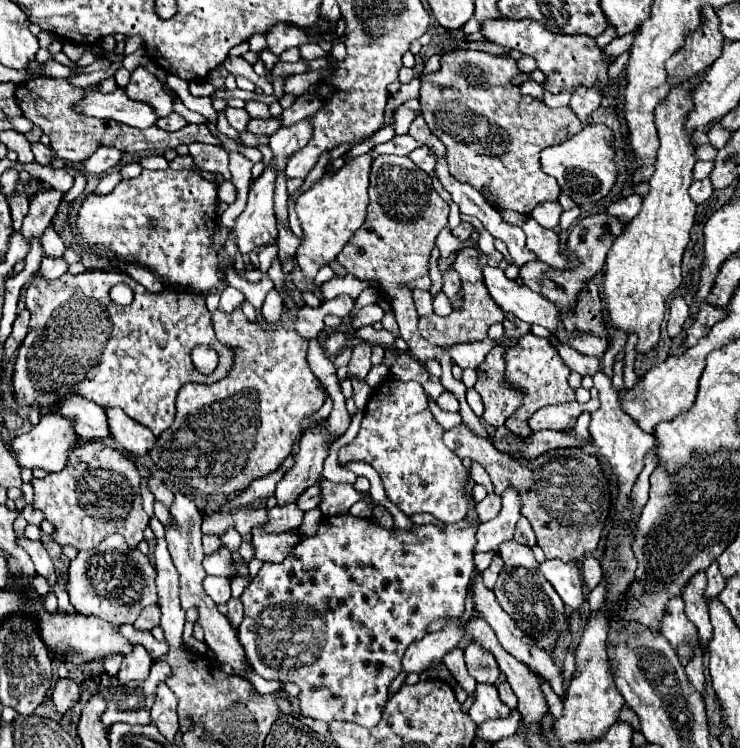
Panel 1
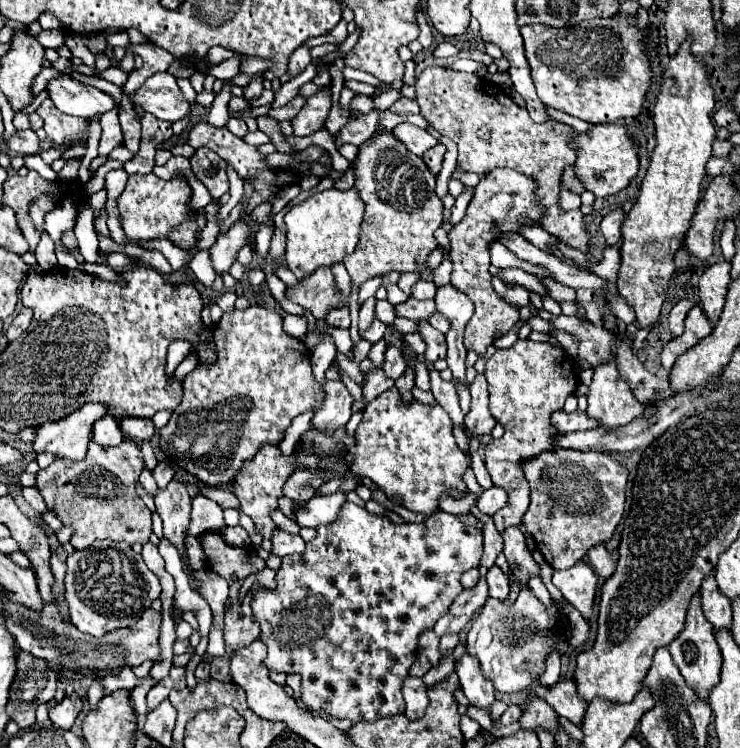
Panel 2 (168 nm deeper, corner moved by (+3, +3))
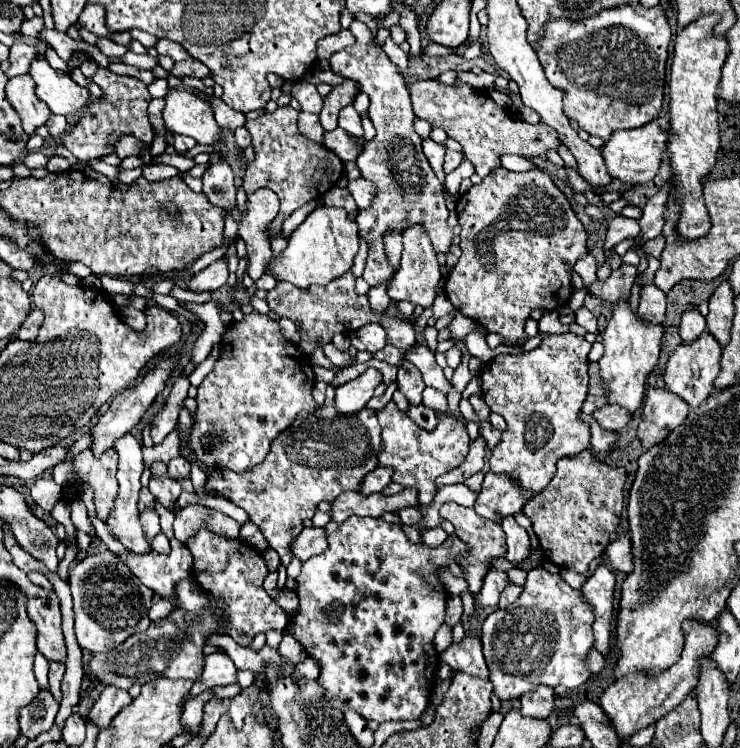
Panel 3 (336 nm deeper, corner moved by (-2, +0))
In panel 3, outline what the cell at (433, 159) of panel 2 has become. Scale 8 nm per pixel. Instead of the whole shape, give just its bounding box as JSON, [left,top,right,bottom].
[443,149,465,173]

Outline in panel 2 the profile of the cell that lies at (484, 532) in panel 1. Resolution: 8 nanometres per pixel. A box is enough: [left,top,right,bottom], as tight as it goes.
[484,340,578,532]

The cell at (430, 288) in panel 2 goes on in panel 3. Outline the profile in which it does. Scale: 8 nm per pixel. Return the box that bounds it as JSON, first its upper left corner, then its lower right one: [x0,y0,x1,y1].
[387,227,441,307]

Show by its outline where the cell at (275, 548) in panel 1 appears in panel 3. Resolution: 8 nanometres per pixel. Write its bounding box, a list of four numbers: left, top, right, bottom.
[291,527,327,561]

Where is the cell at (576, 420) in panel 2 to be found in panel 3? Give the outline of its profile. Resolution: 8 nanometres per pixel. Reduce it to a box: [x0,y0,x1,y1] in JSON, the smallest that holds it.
[593,407,631,431]

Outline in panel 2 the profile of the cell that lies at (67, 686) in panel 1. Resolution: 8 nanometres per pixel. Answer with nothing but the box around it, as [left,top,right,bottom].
[50,694,82,730]

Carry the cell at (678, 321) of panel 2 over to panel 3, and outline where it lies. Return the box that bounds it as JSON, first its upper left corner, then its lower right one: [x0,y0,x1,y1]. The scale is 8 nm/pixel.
[681,309,705,343]

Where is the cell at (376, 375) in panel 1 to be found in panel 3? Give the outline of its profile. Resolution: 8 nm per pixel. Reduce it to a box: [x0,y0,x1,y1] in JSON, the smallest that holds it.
[397,361,425,405]

